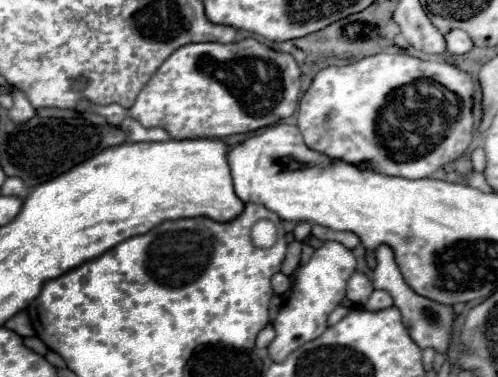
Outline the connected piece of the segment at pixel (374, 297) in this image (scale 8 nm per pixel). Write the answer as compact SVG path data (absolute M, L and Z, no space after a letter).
M374 291L370 295L370 299L364 303L364 309L386 309L386 307L392 307L392 297L386 293L386 291Z

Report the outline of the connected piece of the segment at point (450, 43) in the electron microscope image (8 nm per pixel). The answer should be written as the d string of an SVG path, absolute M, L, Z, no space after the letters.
M454 29L446 35L446 47L448 47L448 53L452 53L452 55L464 55L474 47L474 43L468 37L468 33Z

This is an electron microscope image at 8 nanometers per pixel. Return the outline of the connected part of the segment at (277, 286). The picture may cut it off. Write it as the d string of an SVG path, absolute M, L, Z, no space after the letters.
M276 273L272 277L272 289L274 289L276 295L284 295L288 287L290 287L290 281L288 281L288 277L284 273Z

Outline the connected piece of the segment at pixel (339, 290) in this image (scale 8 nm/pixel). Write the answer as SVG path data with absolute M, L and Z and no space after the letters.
M326 241L322 247L318 247L312 253L306 265L298 267L296 279L294 279L294 293L286 299L284 307L280 309L274 321L276 339L268 347L272 361L284 361L288 353L320 337L320 333L326 329L328 313L332 313L332 309L336 309L346 295L346 283L352 271L356 271L356 259L352 251L338 241Z

